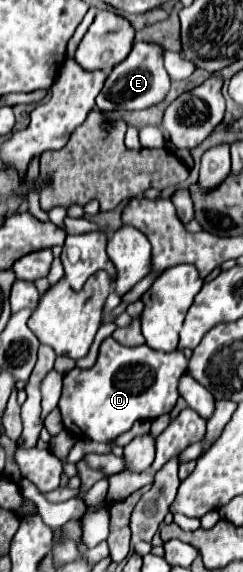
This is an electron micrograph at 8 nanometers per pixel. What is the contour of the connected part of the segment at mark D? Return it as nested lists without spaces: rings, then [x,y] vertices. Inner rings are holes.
[[[106,337],[100,343],[94,367],[74,367],[64,375],[64,389],[58,401],[62,423],[74,437],[90,437],[92,441],[110,443],[120,433],[128,431],[134,421],[152,421],[170,413],[180,397],[178,377],[186,367],[188,359],[182,351],[160,353],[148,345],[124,347],[112,337]]]

